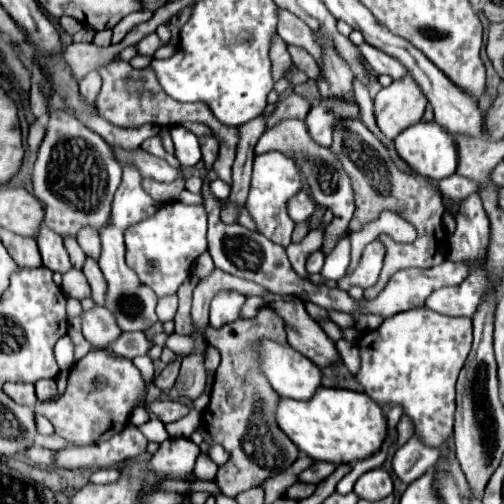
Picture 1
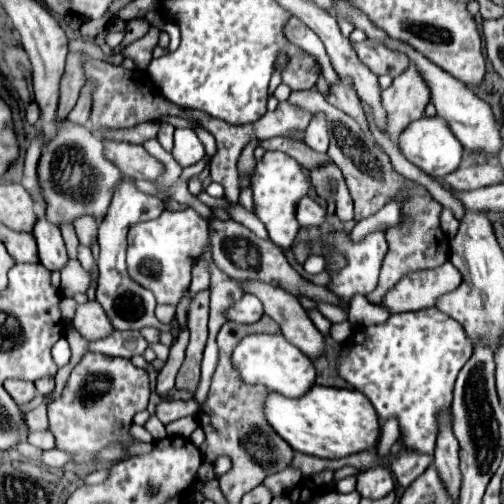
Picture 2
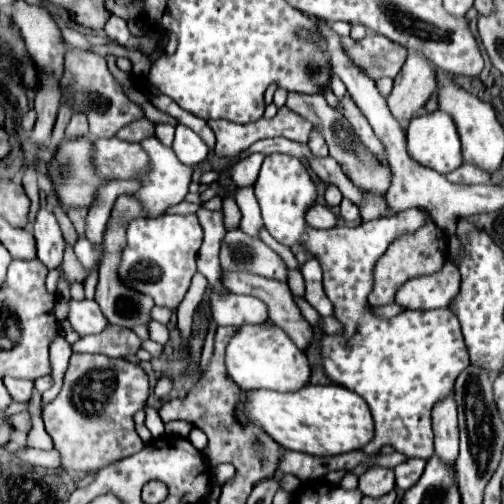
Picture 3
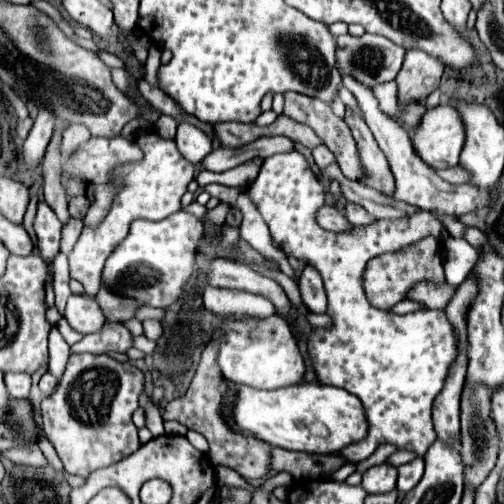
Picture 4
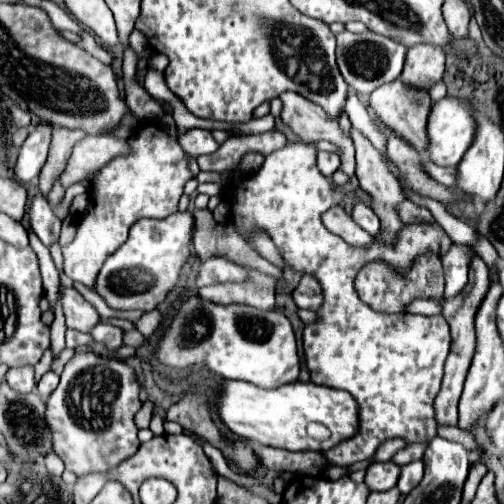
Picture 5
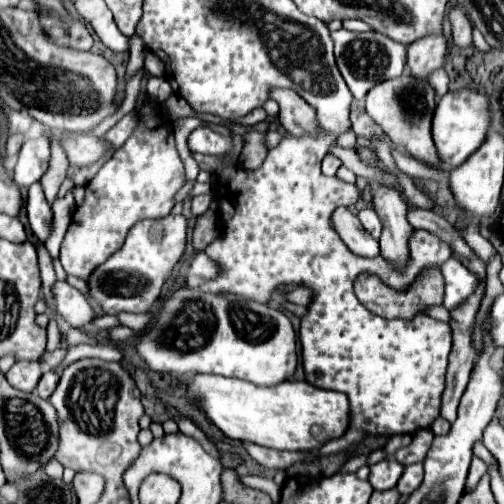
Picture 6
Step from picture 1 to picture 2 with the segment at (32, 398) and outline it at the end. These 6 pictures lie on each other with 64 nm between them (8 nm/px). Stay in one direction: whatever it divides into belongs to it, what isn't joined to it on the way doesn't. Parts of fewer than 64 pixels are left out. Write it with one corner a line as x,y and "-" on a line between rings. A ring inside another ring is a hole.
6,380
4,382
6,392
12,396
16,404
28,404
36,396
36,388
32,382
22,382
22,380

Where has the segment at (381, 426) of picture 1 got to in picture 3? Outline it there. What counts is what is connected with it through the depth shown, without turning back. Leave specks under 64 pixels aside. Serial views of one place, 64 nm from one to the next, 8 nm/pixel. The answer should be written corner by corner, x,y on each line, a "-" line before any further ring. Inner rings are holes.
308,384
300,392
256,390
248,398
246,414
254,424
264,428
286,450
298,450
316,456
336,456
364,448
374,436
372,414
362,396
344,386

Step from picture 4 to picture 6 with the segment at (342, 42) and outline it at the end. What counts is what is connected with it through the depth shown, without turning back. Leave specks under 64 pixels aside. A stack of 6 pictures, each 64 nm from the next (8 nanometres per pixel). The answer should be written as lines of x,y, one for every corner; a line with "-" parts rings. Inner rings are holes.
336,30
332,32
334,40
334,54
336,54
336,64
356,100
362,100
376,84
384,80
398,78
404,72
406,64
406,46
400,42
390,40
388,36
382,36
374,30
370,32
350,32
350,30

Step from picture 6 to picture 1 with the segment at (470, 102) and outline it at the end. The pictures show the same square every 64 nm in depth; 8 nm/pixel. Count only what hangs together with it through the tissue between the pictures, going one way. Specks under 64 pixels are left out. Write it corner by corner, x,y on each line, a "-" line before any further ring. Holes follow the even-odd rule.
418,122
410,128
406,128
396,140
394,140
394,148
398,152
398,156
410,166
410,170
418,176
430,178
430,180
442,180
448,178
456,172
458,166
458,154
456,154
456,144
452,140
452,136
438,126
436,122

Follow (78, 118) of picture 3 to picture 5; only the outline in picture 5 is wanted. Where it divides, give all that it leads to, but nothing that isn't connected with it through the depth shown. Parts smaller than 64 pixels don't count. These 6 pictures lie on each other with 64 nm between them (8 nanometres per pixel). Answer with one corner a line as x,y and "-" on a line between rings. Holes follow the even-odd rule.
58,128
52,134
52,146
50,156
44,168
40,170
40,192
48,194
54,180
64,172
64,166
68,162
68,156
72,154
72,148
78,140
82,140
86,132
80,132
78,128

